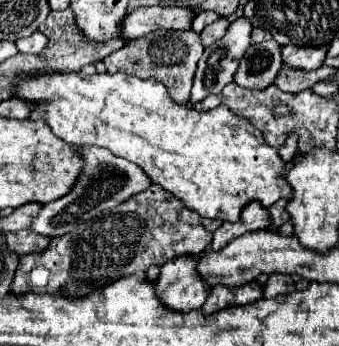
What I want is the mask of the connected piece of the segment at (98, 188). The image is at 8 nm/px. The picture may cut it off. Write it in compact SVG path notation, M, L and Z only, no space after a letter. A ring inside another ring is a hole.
M74 146L74 148L84 162L76 184L64 198L44 204L38 218L32 222L32 230L48 238L72 232L80 222L86 222L88 218L112 206L118 206L120 202L130 200L132 196L136 196L138 192L144 192L152 184L140 166L132 162L124 162L126 158L118 158L106 148L98 148L98 146Z

